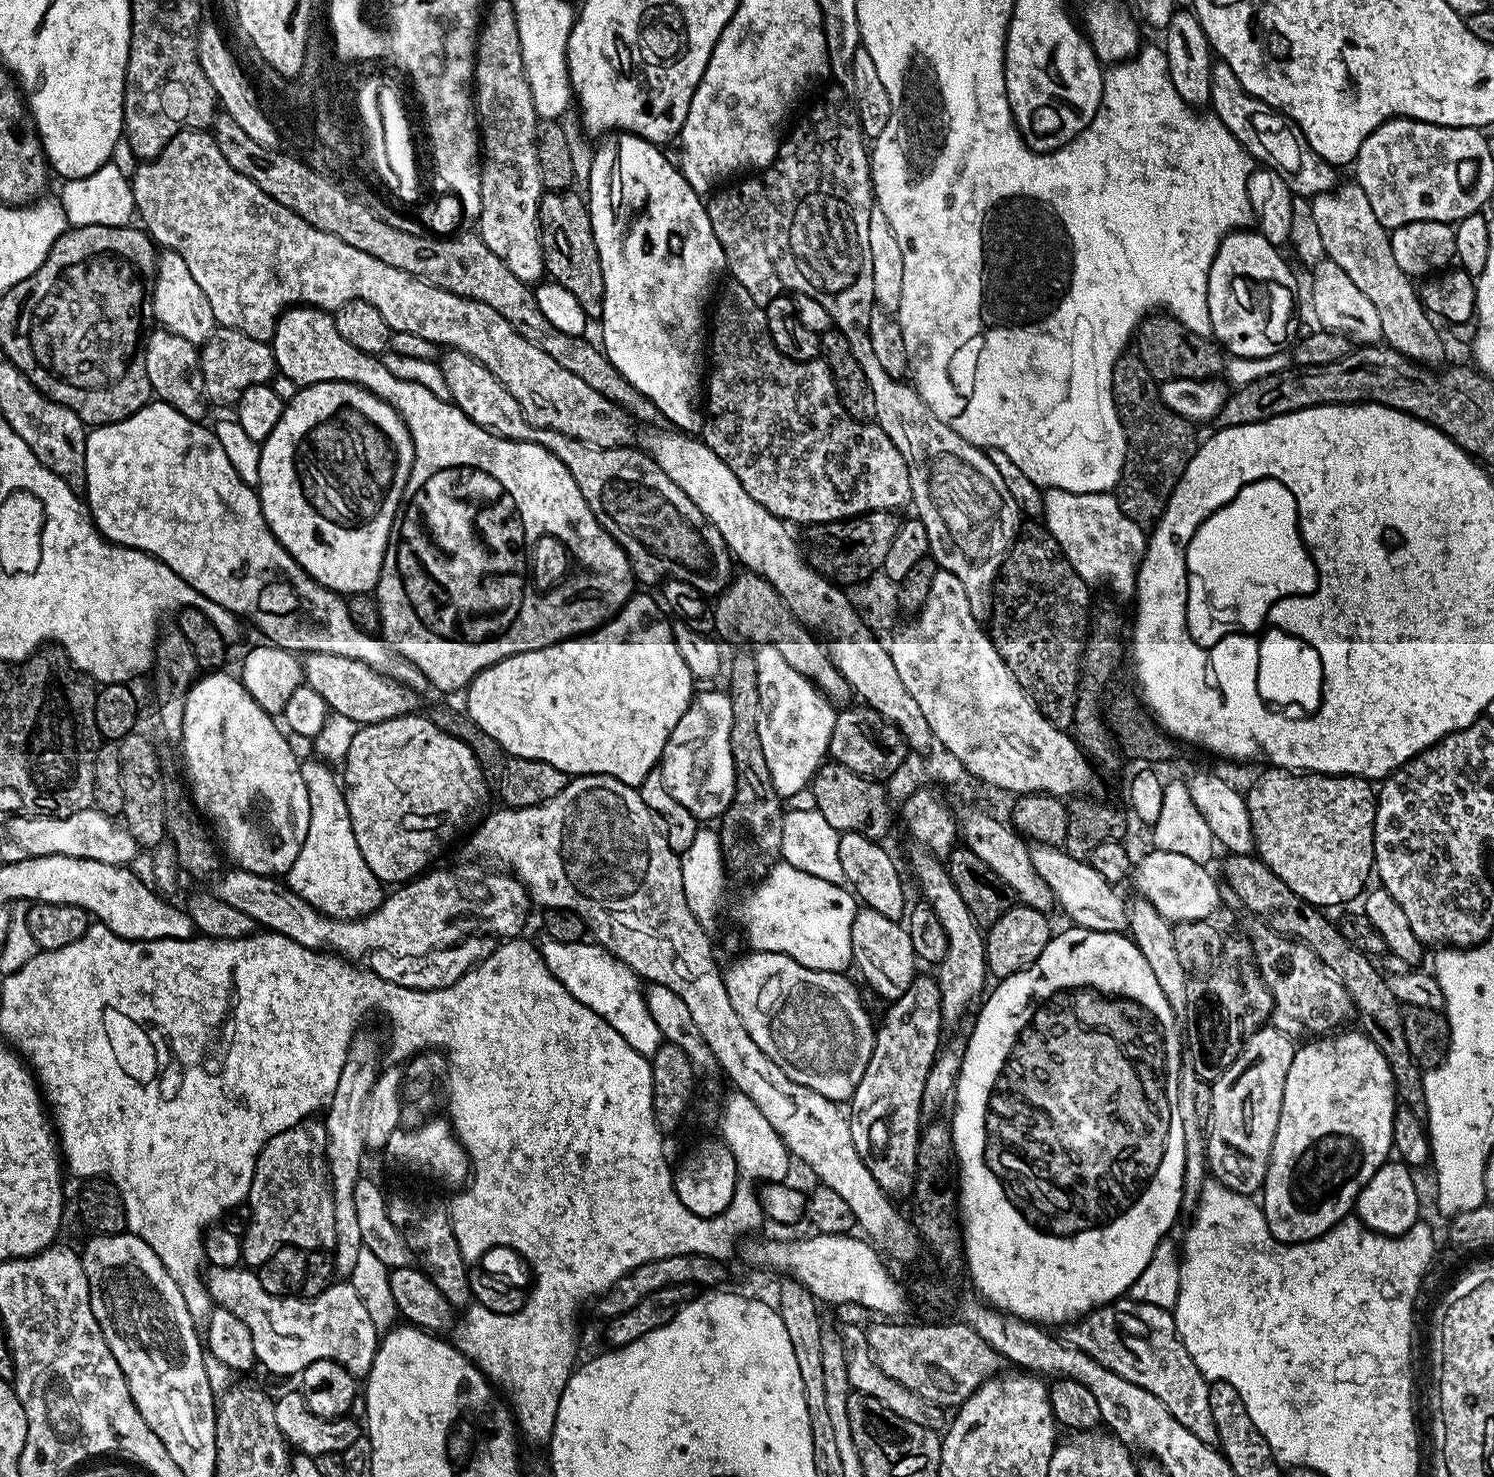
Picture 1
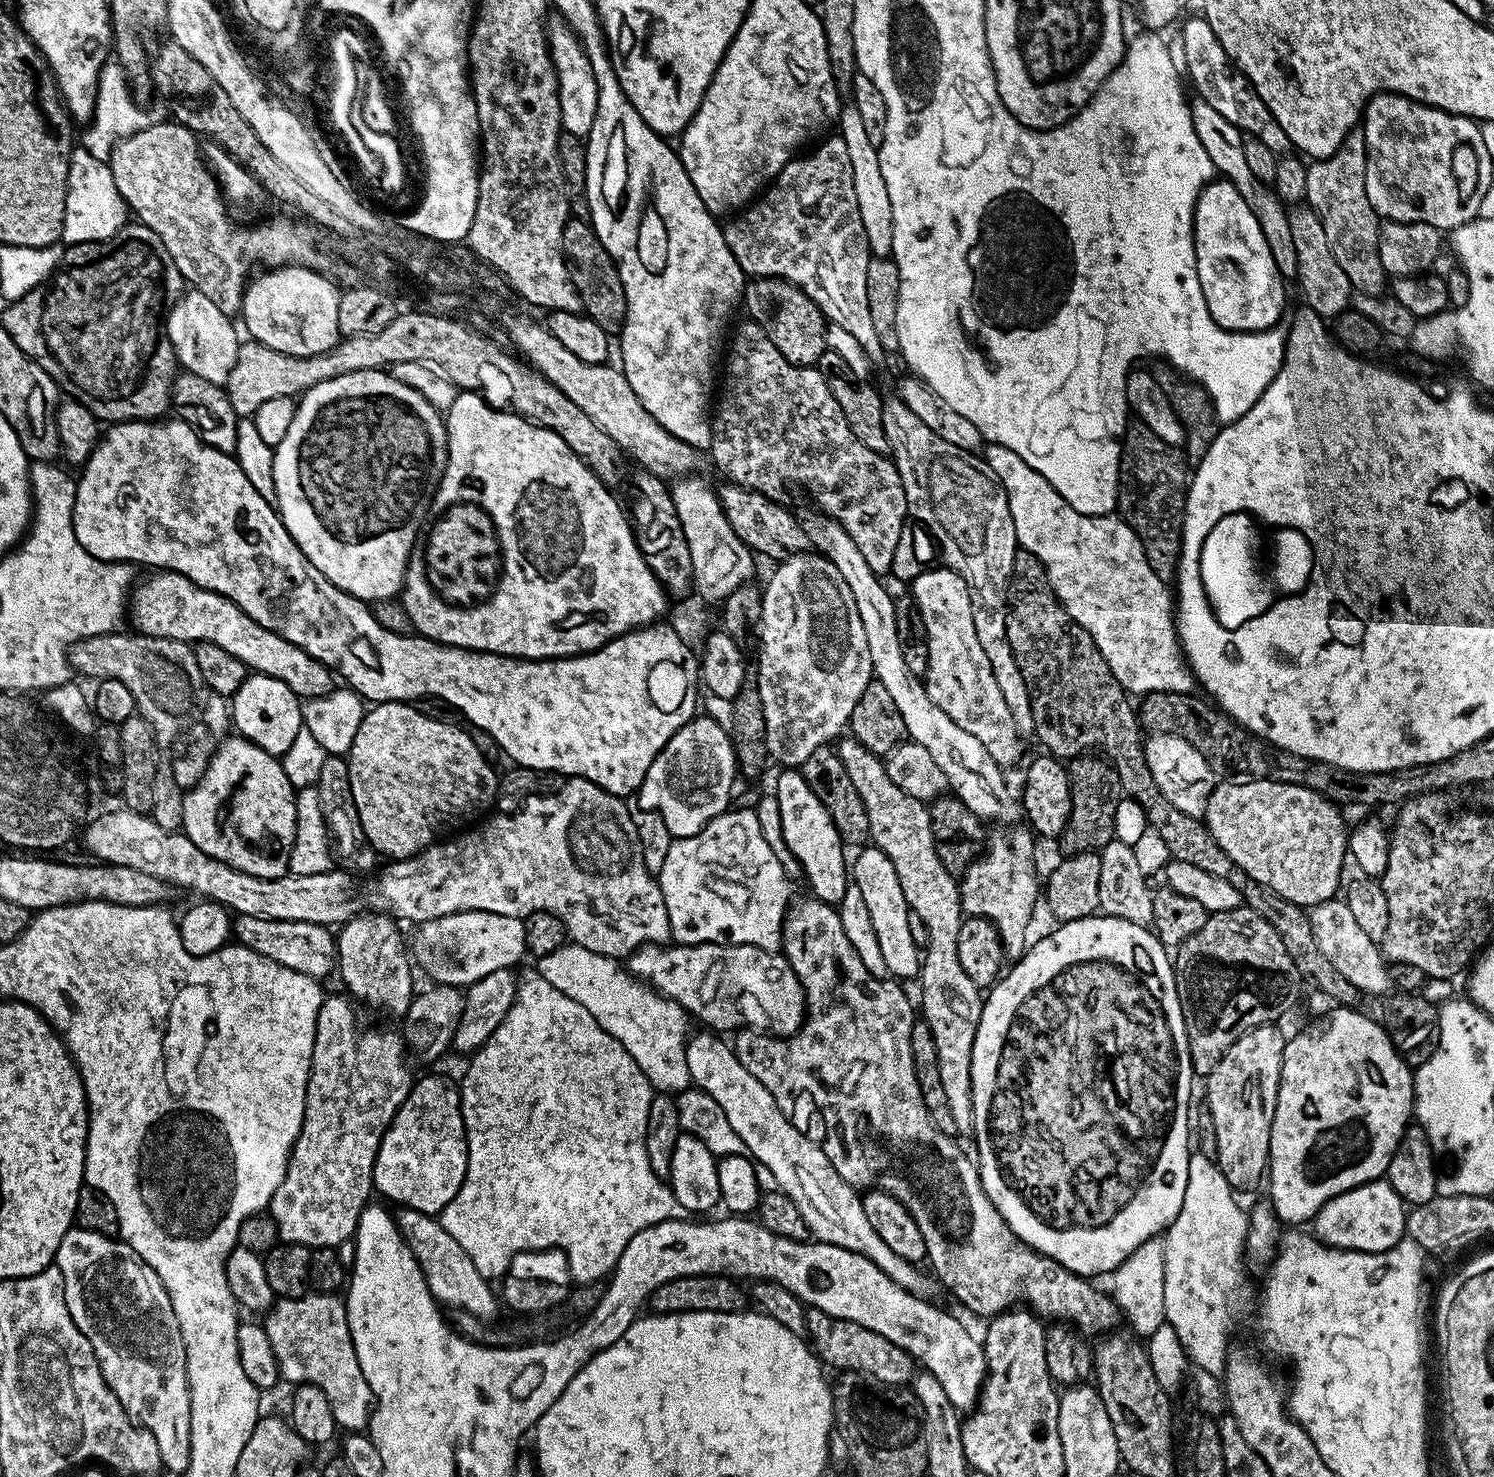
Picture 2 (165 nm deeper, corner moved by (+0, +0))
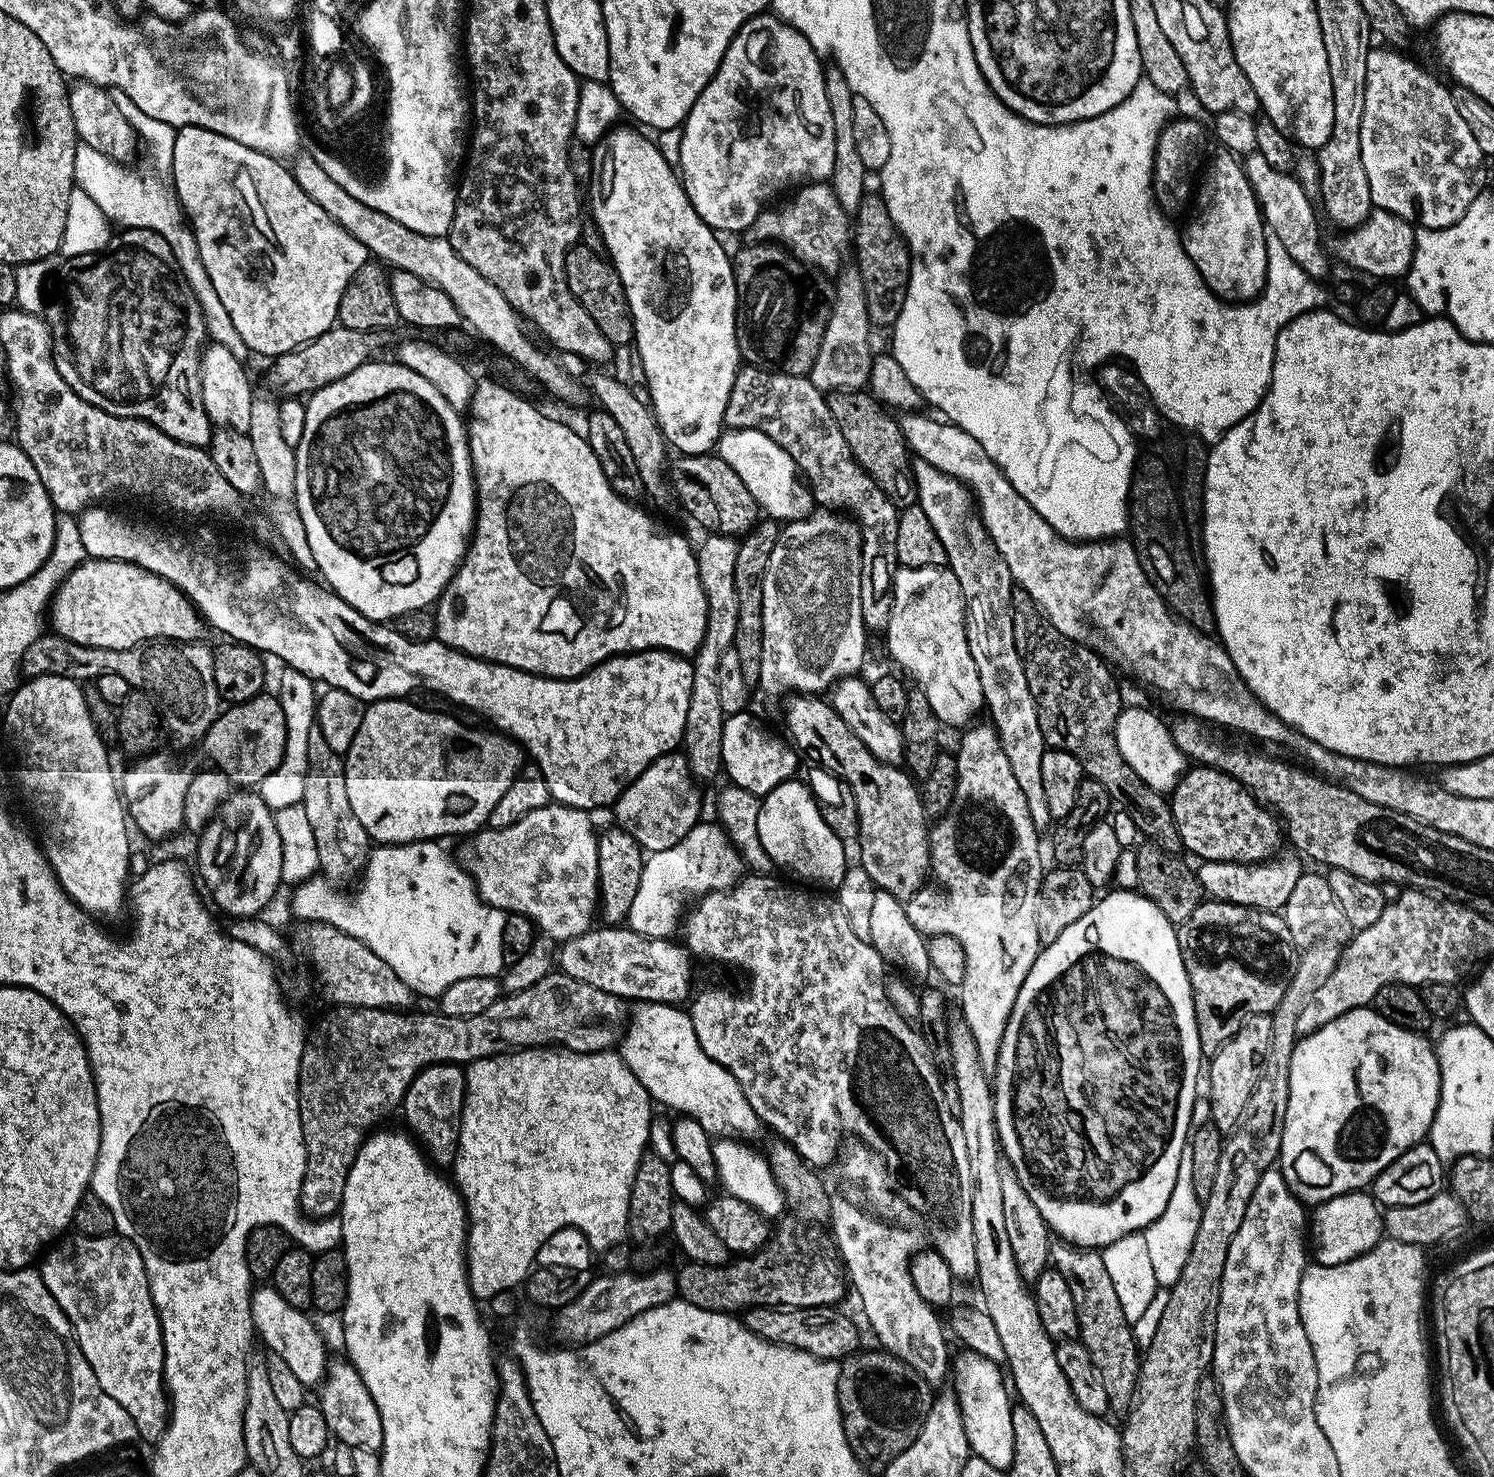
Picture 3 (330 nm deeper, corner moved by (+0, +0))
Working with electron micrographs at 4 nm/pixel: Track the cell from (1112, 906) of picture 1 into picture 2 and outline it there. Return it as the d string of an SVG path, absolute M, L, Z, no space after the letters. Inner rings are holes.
M812 510L808 517L800 520L800 524L809 545L819 555L834 562L845 579L866 633L873 675L877 683L884 685L889 691L890 698L898 707L902 722L906 722L911 743L922 746L934 757L934 762L938 762L938 767L946 774L949 789L981 821L1021 819L1021 805L1017 797L1016 800L1012 797L1012 792L1004 781L1005 769L996 764L994 758L990 758L986 746L982 746L982 742L978 742L974 734L962 730L962 726L958 726L958 722L954 722L954 718L950 718L946 710L942 710L928 697L927 685L907 669L898 643L895 599L866 562L857 543L836 519L819 510Z

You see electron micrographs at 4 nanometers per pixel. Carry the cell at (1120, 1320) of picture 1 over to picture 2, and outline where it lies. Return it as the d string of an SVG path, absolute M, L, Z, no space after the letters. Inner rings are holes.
M807 899L800 900L797 904L795 901L789 907L784 918L782 937L782 955L804 988L804 998L807 1004L806 1019L800 1025L799 1030L787 1038L767 1040L764 1036L742 1037L740 1044L735 1045L736 1055L740 1057L742 1066L746 1066L746 1070L750 1070L750 1074L754 1074L754 1078L758 1078L758 1082L762 1082L762 1086L766 1086L766 1090L770 1090L770 1094L774 1094L774 1102L778 1102L782 1114L786 1114L786 1118L795 1128L807 1129L808 1116L816 1116L816 1124L821 1128L818 1143L824 1149L826 1158L830 1158L834 1170L838 1170L840 1177L846 1180L849 1186L857 1190L877 1188L881 1192L889 1192L891 1196L896 1196L902 1202L902 1206L906 1206L906 1210L910 1210L914 1222L918 1222L918 1230L922 1230L922 1238L926 1238L926 1250L928 1251L926 1260L927 1263L932 1263L931 1271L934 1273L935 1279L941 1285L944 1283L956 1295L957 1302L965 1304L974 1315L991 1318L1000 1315L1001 1312L1009 1311L1013 1306L1025 1304L1045 1321L1063 1322L1065 1325L1075 1328L1085 1337L1093 1338L1092 1336L1099 1337L1101 1334L1111 1333L1119 1325L1116 1323L1121 1323L1122 1320L1120 1308L1111 1295L1107 1291L1099 1292L1092 1285L1095 1283L1091 1279L1076 1276L1070 1270L1063 1268L1057 1260L1041 1256L1039 1252L1033 1252L1031 1248L1021 1244L1015 1234L1006 1226L1000 1212L990 1202L990 1198L984 1192L984 1187L980 1185L980 1173L973 1157L969 1153L968 1157L955 1144L957 1141L953 1137L938 1130L936 1123L928 1116L928 1107L924 1101L922 1090L918 1086L918 1074L914 1070L914 1054L910 1050L910 1034L914 1023L912 1004L908 1001L907 994L900 989L903 987L895 979L875 976L870 974L870 970L866 970L866 966L862 966L862 958L858 958L854 946L850 946L850 938L846 938L846 930L842 930L842 918L833 905L827 904L824 900Z

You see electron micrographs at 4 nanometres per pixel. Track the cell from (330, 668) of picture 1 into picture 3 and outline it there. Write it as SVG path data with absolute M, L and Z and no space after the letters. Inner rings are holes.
M85 558L57 587L50 605L51 631L70 642L94 646L102 650L126 650L135 644L158 640L173 642L200 642L205 639L204 617L197 612L191 600L166 578L137 564L121 560L93 560Z

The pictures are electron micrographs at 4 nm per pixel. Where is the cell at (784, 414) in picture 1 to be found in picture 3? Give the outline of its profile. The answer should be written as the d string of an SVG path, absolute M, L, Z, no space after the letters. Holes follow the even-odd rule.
M751 366L741 367L734 378L734 386L730 390L730 402L726 402L726 414L724 415L724 423L729 429L749 428L750 430L758 430L765 432L770 438L774 438L774 442L778 442L778 446L782 446L790 454L790 458L800 469L801 473L806 477L807 483L812 490L813 501L821 509L839 510L841 513L850 514L851 519L860 525L860 537L862 538L862 550L860 551L860 597L862 598L862 618L864 619L865 629L869 633L883 633L887 629L890 622L890 610L892 609L892 579L896 577L896 569L898 561L898 522L900 521L900 512L898 505L890 498L886 498L883 490L874 482L874 478L870 478L868 472L862 470L862 466L854 458L854 454L850 454L850 446L846 446L846 438L842 438L842 430L838 430L838 422L834 422L834 418L830 414L830 406L828 405L825 393L819 392L808 376L791 376L790 374L782 374L781 372L767 372L764 368L754 368Z

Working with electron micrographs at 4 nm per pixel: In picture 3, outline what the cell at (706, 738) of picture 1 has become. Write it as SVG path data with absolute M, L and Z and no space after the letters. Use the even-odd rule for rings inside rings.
M676 750L668 752L648 765L647 770L614 801L615 823L619 827L625 828L640 843L640 847L645 853L668 850L680 839L684 839L687 832L695 827L701 819L700 792L696 787L698 787L698 781L690 770L687 756Z

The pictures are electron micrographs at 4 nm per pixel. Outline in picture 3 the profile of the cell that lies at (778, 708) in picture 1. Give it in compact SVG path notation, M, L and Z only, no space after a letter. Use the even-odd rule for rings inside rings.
M816 510L807 520L794 520L781 527L762 586L759 691L769 692L772 696L780 696L783 692L824 694L838 681L861 671L859 668L864 664L864 651L870 639L862 618L861 550L860 525L836 510Z

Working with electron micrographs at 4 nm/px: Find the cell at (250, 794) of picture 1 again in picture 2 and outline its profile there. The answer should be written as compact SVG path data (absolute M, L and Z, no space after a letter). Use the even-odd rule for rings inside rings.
M239 734L229 735L211 755L201 780L183 795L182 831L194 846L198 846L198 850L202 850L202 854L218 858L234 870L254 874L258 878L278 878L288 872L288 859L296 833L296 792L277 757Z

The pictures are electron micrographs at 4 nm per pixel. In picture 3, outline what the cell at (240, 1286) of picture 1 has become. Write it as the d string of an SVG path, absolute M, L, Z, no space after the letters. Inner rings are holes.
M344 1358L333 1359L328 1365L328 1370L324 1374L318 1391L320 1391L318 1406L326 1418L329 1433L339 1443L352 1449L379 1452L380 1447L384 1444L382 1414L374 1402L374 1398L370 1398L370 1390L366 1390L366 1382L362 1382L355 1366L349 1364Z

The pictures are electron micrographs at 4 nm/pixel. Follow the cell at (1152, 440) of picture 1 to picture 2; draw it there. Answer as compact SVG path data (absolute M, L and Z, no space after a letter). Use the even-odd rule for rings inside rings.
M1139 422L1124 429L1120 449L1120 487L1116 490L1118 515L1138 534L1150 570L1168 582L1180 564L1180 535L1184 533L1184 497L1188 495L1190 465L1183 447L1167 444Z

